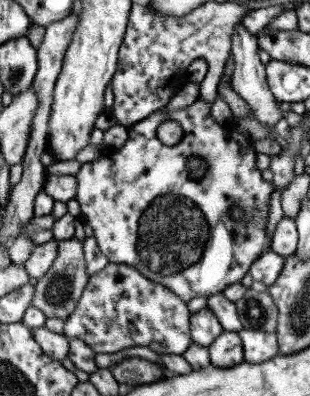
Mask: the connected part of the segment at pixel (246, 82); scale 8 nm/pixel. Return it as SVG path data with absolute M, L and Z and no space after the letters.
M240 21L234 25L234 33L230 35L232 42L230 52L232 54L234 65L230 76L230 90L236 92L248 105L253 118L256 118L260 124L274 126L278 119L282 118L282 110L278 108L278 102L274 100L265 80L265 68L260 59L258 59L257 38L255 35L246 31Z

